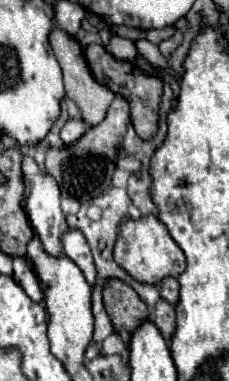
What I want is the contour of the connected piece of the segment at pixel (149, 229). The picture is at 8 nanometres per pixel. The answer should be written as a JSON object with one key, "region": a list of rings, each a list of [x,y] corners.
{"region":[[[143,216],[141,220],[127,218],[121,224],[121,234],[115,244],[115,262],[141,284],[159,284],[163,278],[177,278],[185,270],[183,252],[179,250],[175,240],[171,240],[165,224],[155,216]]]}

